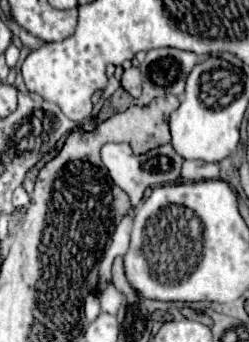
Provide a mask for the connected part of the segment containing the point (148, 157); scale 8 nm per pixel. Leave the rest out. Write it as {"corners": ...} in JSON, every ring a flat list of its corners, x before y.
{"corners":[[108,143,102,147,102,161,110,173,110,177,114,179,116,185,120,185,128,195,130,195,130,201,132,205,136,207,142,197,144,197,144,191,152,185,164,185,164,183,172,183,176,179,180,179,180,167,182,167,182,157,174,151,174,147,168,143,168,145,160,145,158,149,152,149,150,153,144,153,142,157,134,155,132,149,126,145,126,143]]}

